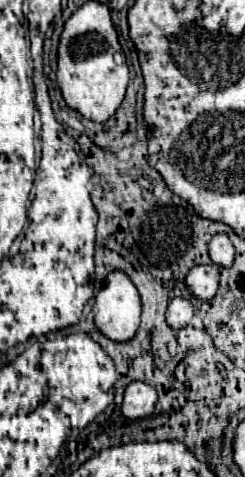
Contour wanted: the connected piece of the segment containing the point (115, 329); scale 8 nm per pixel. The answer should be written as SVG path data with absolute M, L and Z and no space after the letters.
M110 271L92 311L100 333L112 341L128 341L140 325L140 293L124 271Z

